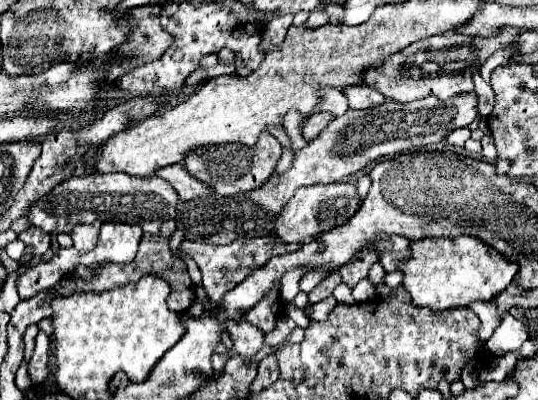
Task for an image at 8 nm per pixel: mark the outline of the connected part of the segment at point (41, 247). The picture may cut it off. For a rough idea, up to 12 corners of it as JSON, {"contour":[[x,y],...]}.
{"contour":[[32,226],[18,236],[26,246],[34,248],[32,256],[22,256],[26,264],[34,256],[42,256],[50,248],[50,236]]}

